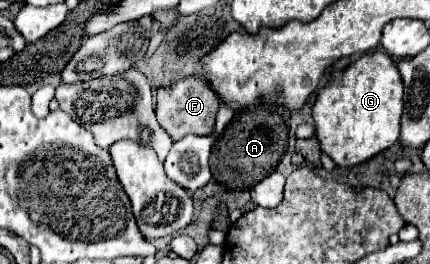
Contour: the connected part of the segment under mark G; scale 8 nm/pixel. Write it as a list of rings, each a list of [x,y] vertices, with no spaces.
[[[380,50],[362,54],[344,70],[344,80],[332,80],[318,92],[312,118],[320,150],[342,168],[374,158],[398,140],[402,104],[402,80],[394,60]]]

